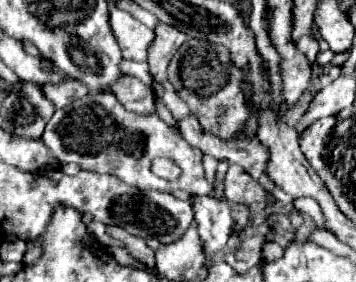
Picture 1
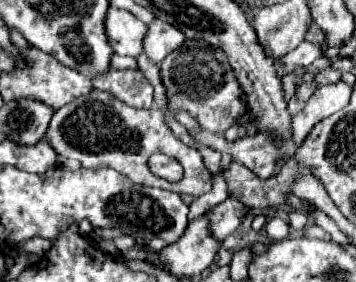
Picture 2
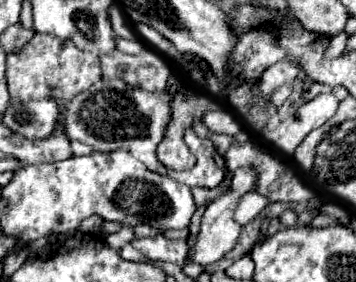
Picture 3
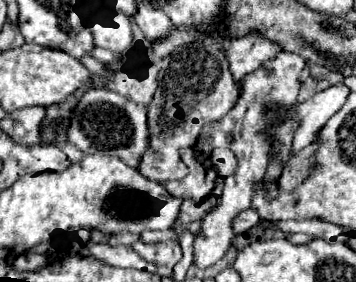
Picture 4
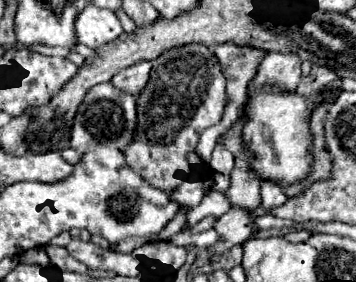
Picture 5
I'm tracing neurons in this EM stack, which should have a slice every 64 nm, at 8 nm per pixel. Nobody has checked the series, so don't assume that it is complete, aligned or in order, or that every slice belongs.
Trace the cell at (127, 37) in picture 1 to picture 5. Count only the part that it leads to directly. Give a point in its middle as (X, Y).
(95, 27)

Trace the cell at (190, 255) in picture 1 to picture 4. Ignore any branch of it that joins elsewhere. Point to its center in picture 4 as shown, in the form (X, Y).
(275, 87)

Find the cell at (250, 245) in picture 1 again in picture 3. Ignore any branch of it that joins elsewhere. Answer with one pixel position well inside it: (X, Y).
(242, 268)

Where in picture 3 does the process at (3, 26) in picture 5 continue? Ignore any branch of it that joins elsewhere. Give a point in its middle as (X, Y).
(12, 39)

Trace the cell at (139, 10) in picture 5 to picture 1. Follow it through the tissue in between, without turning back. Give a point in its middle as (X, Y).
(168, 39)

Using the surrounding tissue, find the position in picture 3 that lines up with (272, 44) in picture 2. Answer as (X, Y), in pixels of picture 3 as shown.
(261, 54)

